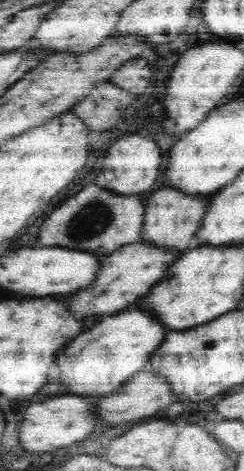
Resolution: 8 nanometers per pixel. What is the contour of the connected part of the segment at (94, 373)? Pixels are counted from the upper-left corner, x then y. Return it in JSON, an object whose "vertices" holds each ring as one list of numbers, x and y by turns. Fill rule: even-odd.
{"vertices":[[139,306,126,308,126,311,112,317,104,317,96,327,84,331,64,351,60,351,60,357,56,359,62,371,60,381,70,393,78,395,112,393,134,373,140,373,149,366,150,356,162,345,167,331,153,313]]}

